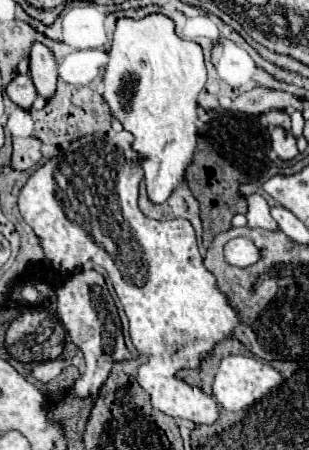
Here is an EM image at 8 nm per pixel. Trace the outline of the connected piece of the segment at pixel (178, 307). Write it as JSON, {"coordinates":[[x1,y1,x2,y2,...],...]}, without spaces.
{"coordinates":[[126,130,84,136,76,150,50,158,28,178,18,198,20,214,40,238,50,264,62,274,80,272,89,260,108,272,128,316,132,344,138,354,144,356,136,380,150,394,152,406,174,418,184,418,194,424,212,424,220,414,216,402,212,402,214,396,202,392,198,386,186,384,176,374,184,368,198,368,200,362,212,354,216,342,232,338,240,324,240,312,216,286,216,276,204,268,192,224,184,218,152,220,138,208,138,184,144,178,144,170,140,170,140,154,132,150,132,142,134,138]]}

